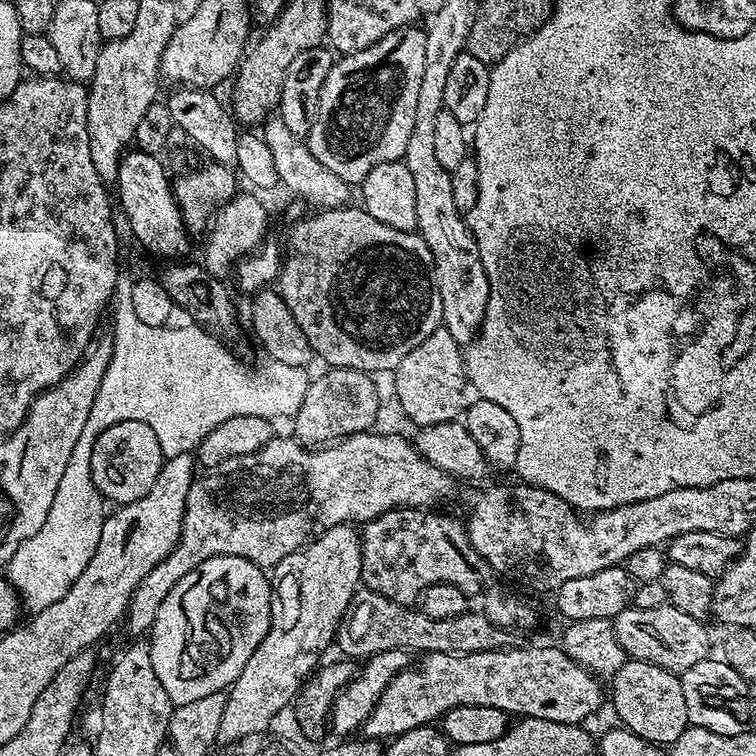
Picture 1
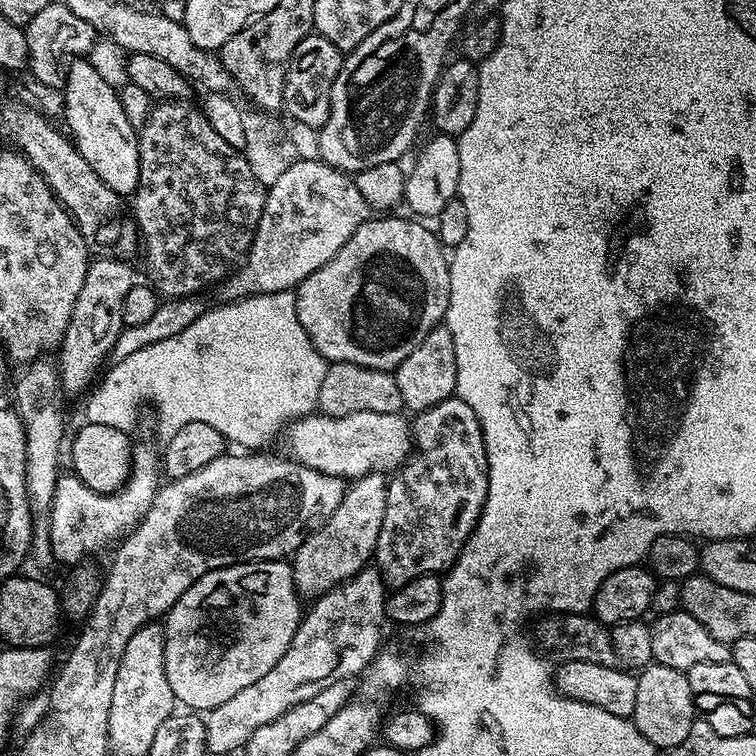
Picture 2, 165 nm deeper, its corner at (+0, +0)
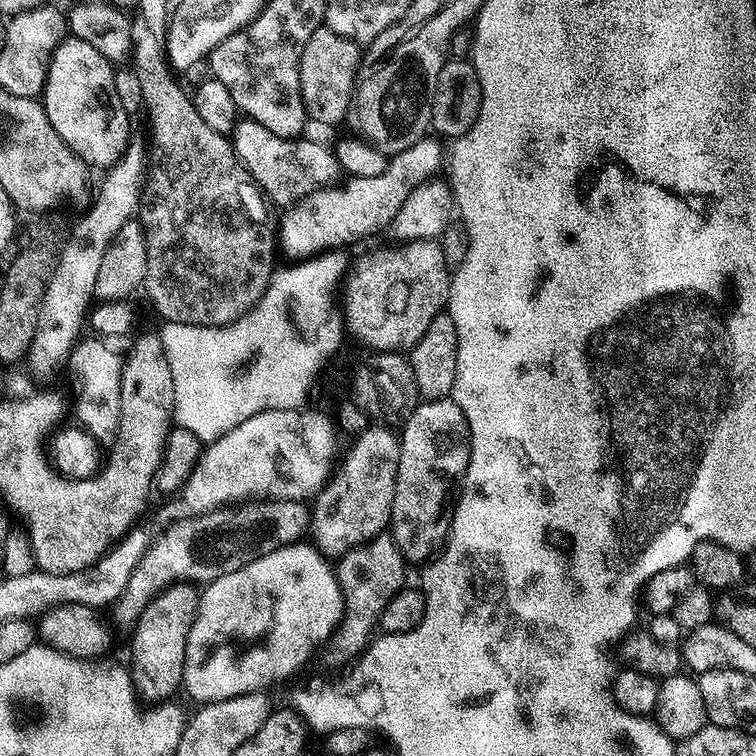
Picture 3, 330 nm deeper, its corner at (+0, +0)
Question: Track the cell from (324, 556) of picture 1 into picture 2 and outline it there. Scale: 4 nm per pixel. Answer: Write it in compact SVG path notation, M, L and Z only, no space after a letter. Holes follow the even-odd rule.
M368 472L345 487L342 502L338 502L338 510L334 510L334 514L330 514L326 523L305 535L302 546L296 551L294 559L291 561L296 591L300 593L301 597L315 598L328 592L344 580L349 580L355 572L360 572L373 559L378 534L382 530L382 518L386 514L387 497L388 480L378 472Z

